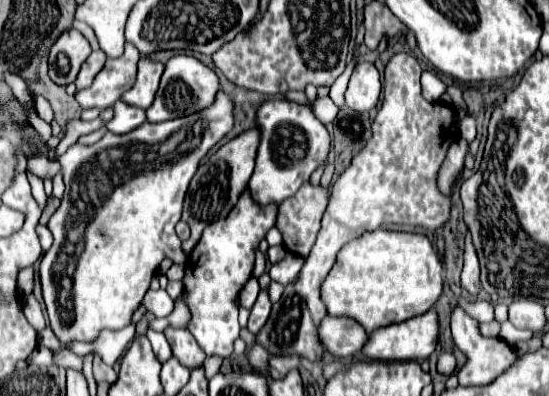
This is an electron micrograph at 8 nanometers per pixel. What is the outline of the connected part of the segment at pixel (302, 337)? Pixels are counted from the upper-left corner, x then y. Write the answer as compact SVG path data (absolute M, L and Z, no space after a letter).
M397 53L389 59L385 67L385 83L383 83L383 103L377 111L371 129L373 137L367 141L367 145L351 159L351 165L339 175L339 179L331 185L331 199L325 209L321 231L317 235L317 241L307 255L297 279L289 285L285 285L285 291L277 303L273 303L273 311L269 315L269 321L265 327L257 333L257 343L261 343L271 355L299 355L307 357L311 361L317 361L323 357L325 349L319 343L317 327L321 319L327 315L325 305L319 295L319 287L327 273L331 271L335 263L335 255L339 249L349 243L351 239L359 237L365 231L379 229L387 225L387 221L399 223L399 225L419 225L429 231L435 231L443 227L449 221L451 215L451 195L443 195L437 187L437 175L445 161L445 155L451 147L451 141L457 141L457 113L451 105L441 103L429 103L421 95L421 65L417 59L409 53Z

